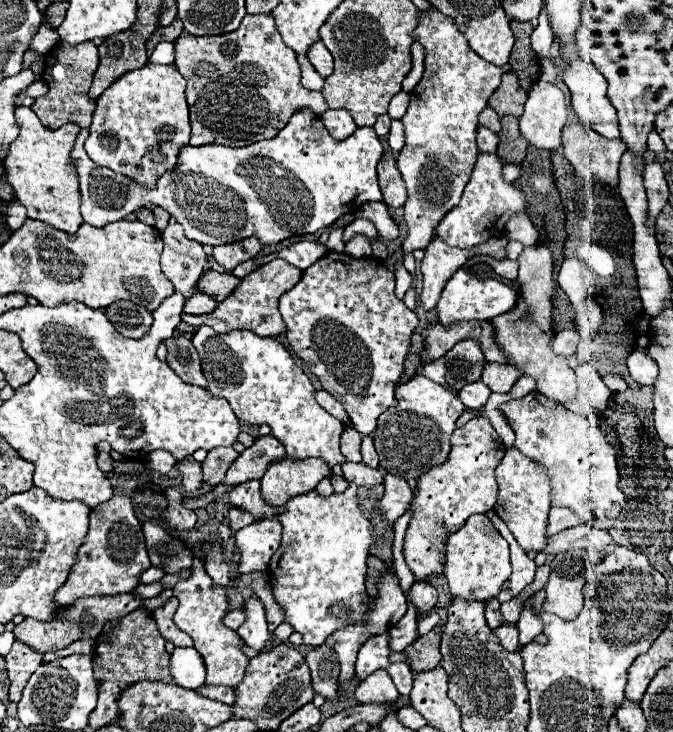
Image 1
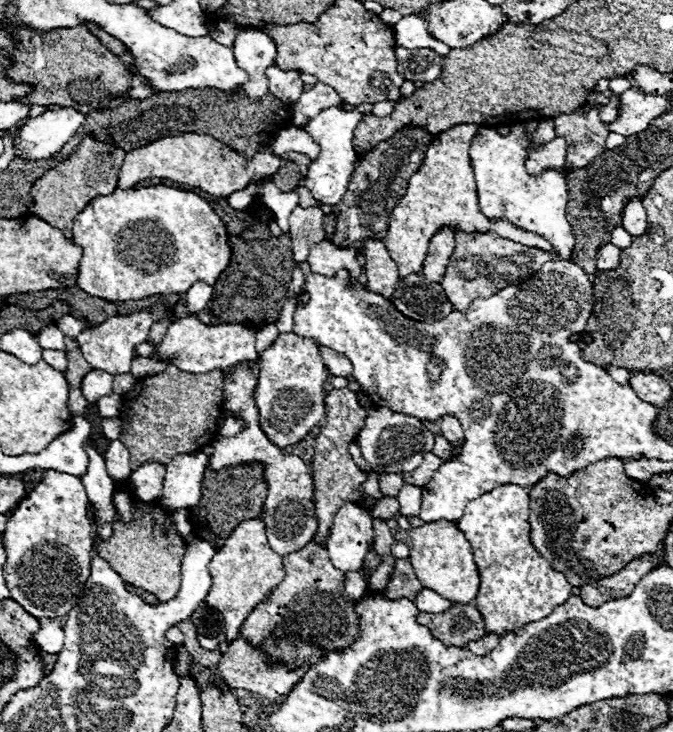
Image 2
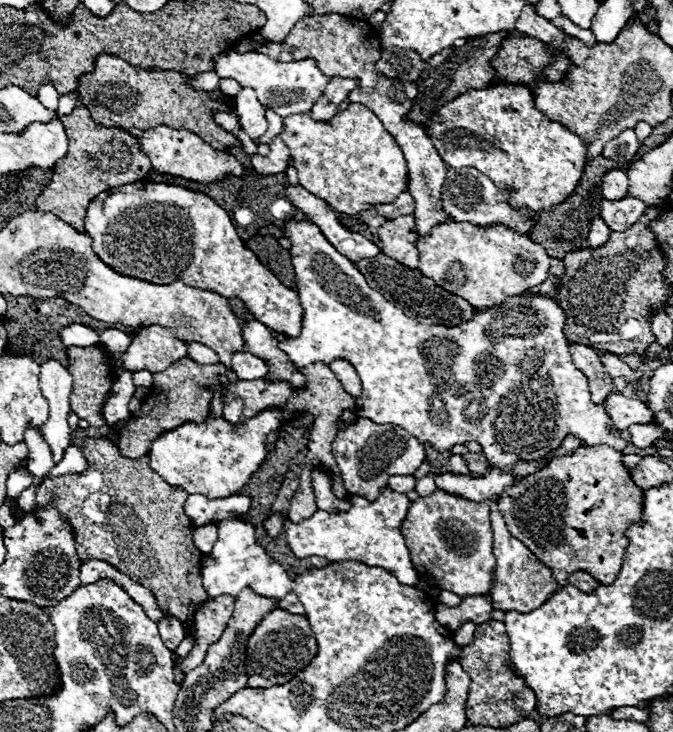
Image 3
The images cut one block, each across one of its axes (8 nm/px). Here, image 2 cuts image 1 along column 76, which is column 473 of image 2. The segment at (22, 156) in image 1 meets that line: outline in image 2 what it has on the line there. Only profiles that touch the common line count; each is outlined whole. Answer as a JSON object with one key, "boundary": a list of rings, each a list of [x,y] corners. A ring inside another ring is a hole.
{"boundary":[[[460,124],[450,130],[444,130],[442,134],[436,134],[434,142],[426,150],[426,158],[422,168],[410,178],[408,192],[400,198],[400,202],[394,206],[388,230],[384,236],[384,244],[396,262],[396,268],[400,276],[418,274],[422,270],[424,256],[428,252],[428,240],[442,228],[442,226],[454,226],[456,230],[464,232],[496,232],[504,238],[510,238],[518,244],[526,244],[532,248],[544,248],[552,252],[552,246],[538,234],[524,232],[518,226],[510,222],[490,222],[486,216],[478,212],[478,196],[474,186],[474,174],[470,166],[470,140],[478,132],[478,126],[474,124]]]}

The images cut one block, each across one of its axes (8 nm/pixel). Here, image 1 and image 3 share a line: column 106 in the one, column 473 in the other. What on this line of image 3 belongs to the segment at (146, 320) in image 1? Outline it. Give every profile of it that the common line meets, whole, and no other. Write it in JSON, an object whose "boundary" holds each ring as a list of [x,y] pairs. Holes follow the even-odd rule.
{"boundary":[[[382,254],[356,262],[356,268],[366,276],[370,288],[380,292],[386,300],[390,300],[406,316],[410,316],[410,318],[414,318],[418,322],[452,328],[452,326],[458,326],[462,322],[472,320],[474,314],[476,314],[476,308],[472,304],[468,304],[466,300],[462,300],[460,296],[454,296],[454,294],[446,292],[444,288],[434,284],[434,280],[422,276],[422,272],[406,268],[406,266],[398,264],[396,260],[390,260],[390,258],[382,256]]]}

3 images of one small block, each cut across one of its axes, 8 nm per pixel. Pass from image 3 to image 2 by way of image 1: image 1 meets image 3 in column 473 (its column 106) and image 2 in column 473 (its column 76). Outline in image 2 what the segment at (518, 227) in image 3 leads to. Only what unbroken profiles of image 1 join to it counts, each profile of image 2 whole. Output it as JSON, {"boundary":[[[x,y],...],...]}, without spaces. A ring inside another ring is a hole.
{"boundary":[[[512,126],[508,136],[500,136],[492,128],[480,128],[470,146],[472,172],[476,180],[478,208],[490,220],[508,220],[522,230],[544,236],[554,250],[558,250],[560,259],[569,260],[574,248],[574,236],[566,220],[566,174],[558,170],[546,170],[542,176],[534,178],[526,172],[526,136],[520,126]]]}

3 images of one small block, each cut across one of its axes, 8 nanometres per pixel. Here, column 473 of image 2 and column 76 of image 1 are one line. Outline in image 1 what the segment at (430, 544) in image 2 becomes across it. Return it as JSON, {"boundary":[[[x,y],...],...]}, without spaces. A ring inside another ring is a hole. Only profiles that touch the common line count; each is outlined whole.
{"boundary":[[[114,494],[108,502],[98,504],[90,512],[90,526],[84,542],[76,552],[76,562],[70,568],[66,582],[56,590],[54,602],[70,606],[88,596],[116,596],[134,590],[140,584],[140,574],[150,568],[146,554],[142,524],[136,518],[130,496]]]}

